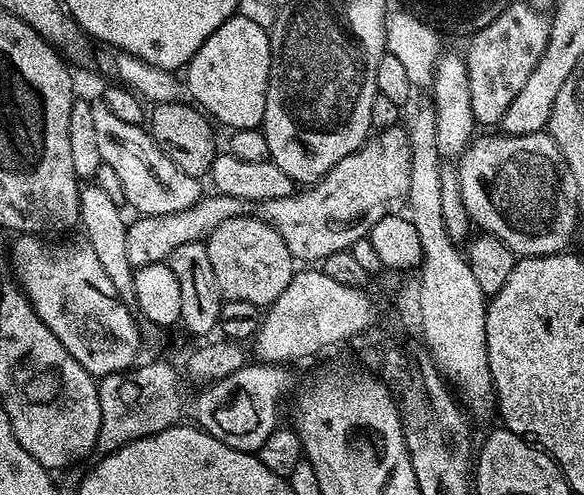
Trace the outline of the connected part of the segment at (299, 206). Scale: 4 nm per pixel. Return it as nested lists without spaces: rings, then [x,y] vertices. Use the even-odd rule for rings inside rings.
[[[395,126],[377,131],[356,152],[342,158],[342,162],[305,190],[255,205],[254,214],[278,230],[293,261],[321,262],[338,251],[349,251],[354,242],[367,237],[378,218],[397,215],[408,199],[410,176],[408,133],[403,127]]]

